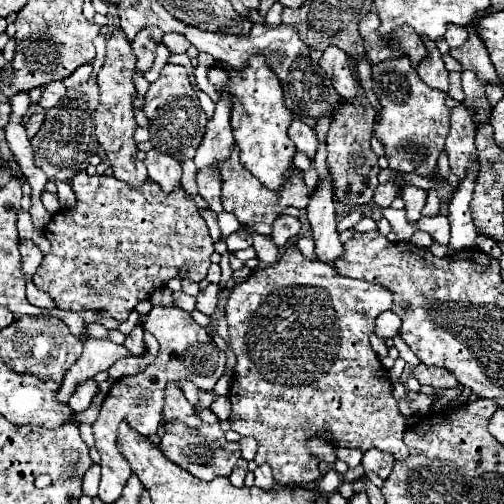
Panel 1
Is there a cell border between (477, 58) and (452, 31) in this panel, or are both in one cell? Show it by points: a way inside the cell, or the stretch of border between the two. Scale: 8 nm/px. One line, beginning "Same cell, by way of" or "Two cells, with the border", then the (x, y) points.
Two cells, with the border (450, 48), (455, 49), (459, 48), (459, 46), (463, 46), (463, 44), (465, 44), (465, 42), (467, 41), (469, 34)

